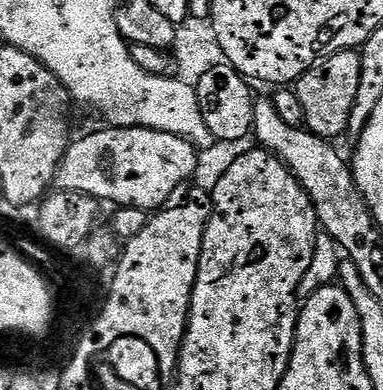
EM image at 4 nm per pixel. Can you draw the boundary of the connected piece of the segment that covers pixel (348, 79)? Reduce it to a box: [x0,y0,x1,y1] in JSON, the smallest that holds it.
[293,49,362,139]

